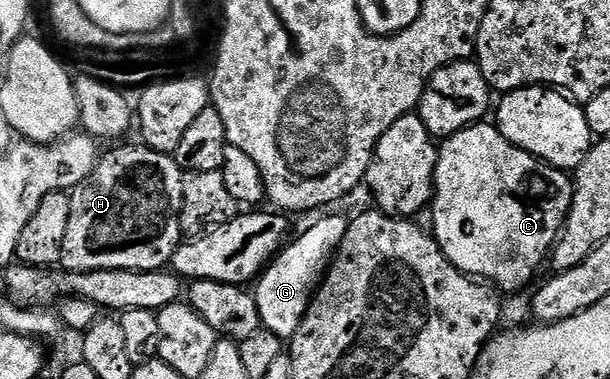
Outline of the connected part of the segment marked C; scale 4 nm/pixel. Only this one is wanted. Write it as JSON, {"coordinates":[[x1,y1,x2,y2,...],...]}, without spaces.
{"coordinates":[[491,123,471,125,468,129,457,131,446,138,438,150,433,194,433,236,441,251,462,273,494,283,504,294,525,288,534,279,535,272,545,265,563,232,563,225,571,212,572,178,564,170,540,161,509,143,509,139,505,139,505,135,501,135]]}

